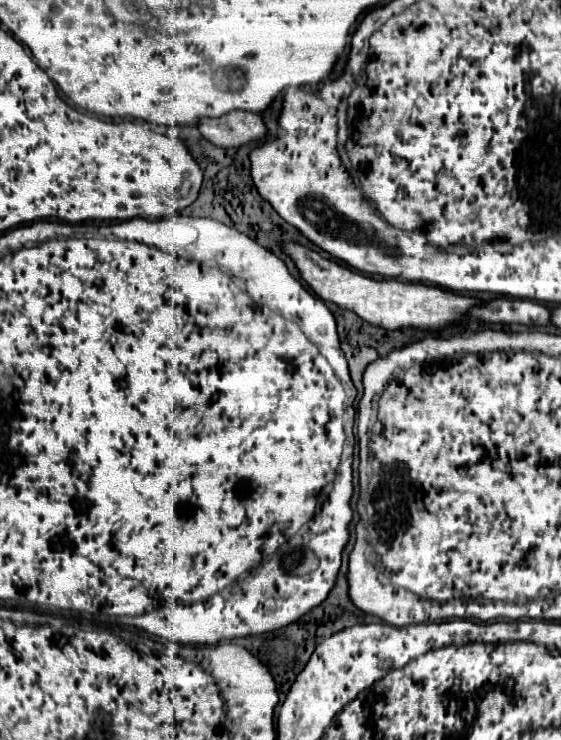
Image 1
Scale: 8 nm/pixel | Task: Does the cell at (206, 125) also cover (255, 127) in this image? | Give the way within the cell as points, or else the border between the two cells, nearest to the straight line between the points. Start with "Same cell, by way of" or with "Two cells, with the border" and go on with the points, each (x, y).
Same cell, by way of (218, 133)

